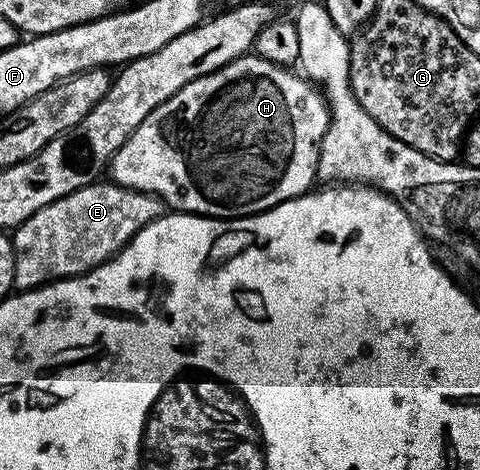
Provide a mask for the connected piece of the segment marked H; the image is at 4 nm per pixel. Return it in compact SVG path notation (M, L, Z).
M248 52L242 58L225 64L217 72L206 74L185 84L185 88L181 88L181 92L169 96L169 100L165 100L165 104L153 108L153 112L149 112L149 116L145 116L145 120L141 120L141 124L137 124L137 128L131 133L129 140L125 140L125 144L121 144L118 152L111 157L109 178L110 181L130 190L139 190L143 194L154 194L175 212L201 214L205 218L247 218L251 214L259 214L262 210L273 208L290 198L300 198L316 185L319 169L319 145L327 131L328 117L329 111L322 93L306 77L300 76L294 69L267 62L258 54Z

